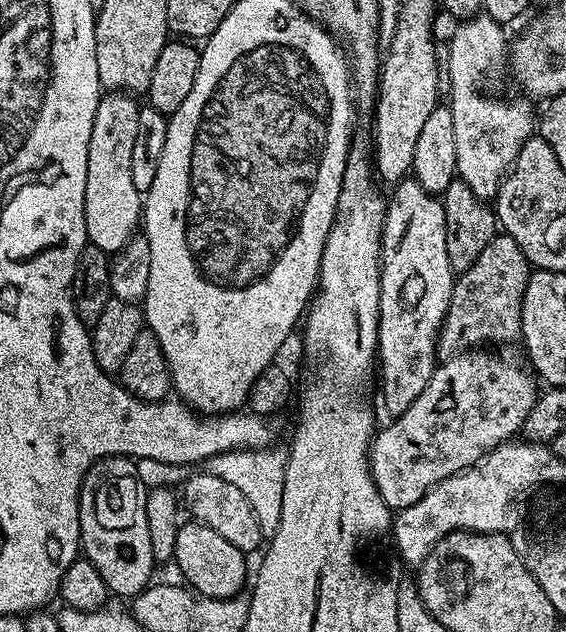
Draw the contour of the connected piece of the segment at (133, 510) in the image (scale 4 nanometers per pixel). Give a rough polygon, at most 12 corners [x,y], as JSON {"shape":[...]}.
{"shape":[[103,457],[79,492],[81,553],[132,599],[157,568],[148,490]]}

